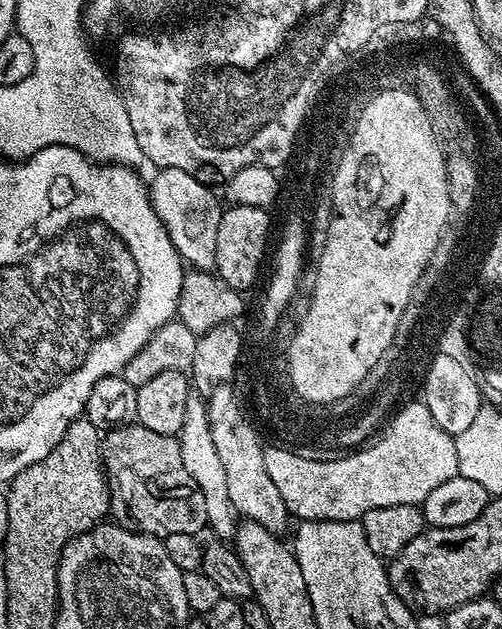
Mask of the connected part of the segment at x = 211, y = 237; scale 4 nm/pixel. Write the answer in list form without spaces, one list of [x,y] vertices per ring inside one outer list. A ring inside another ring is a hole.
[[[162,168],[150,181],[151,205],[159,221],[165,226],[179,256],[196,271],[212,273],[216,266],[217,233],[223,217],[222,203],[218,202],[210,185],[197,182],[192,175]]]

